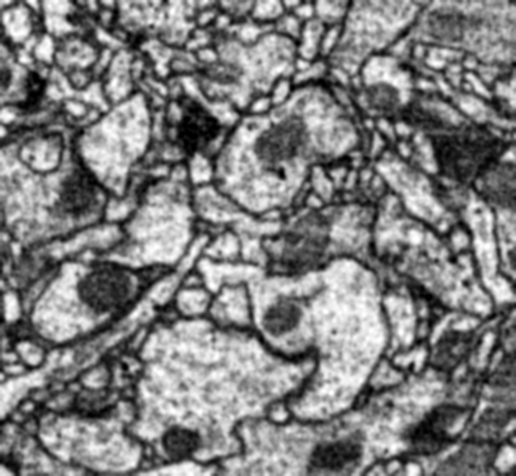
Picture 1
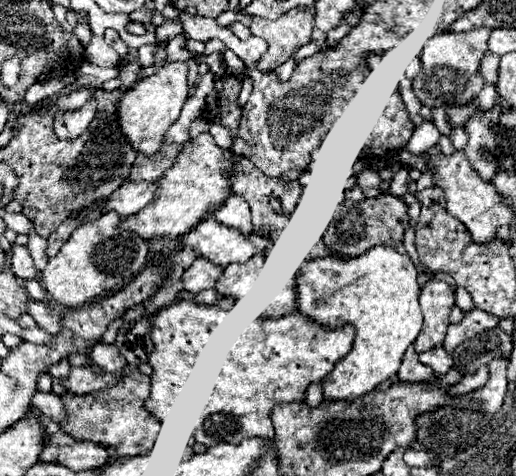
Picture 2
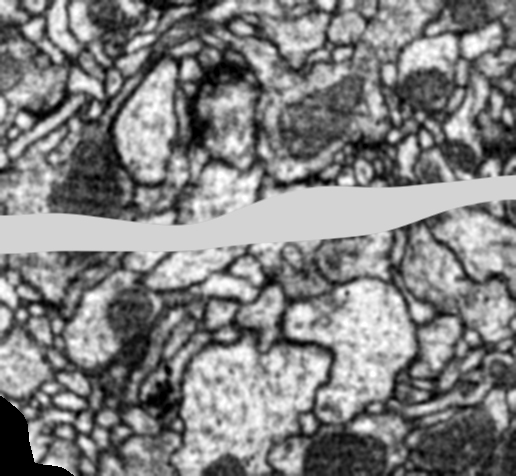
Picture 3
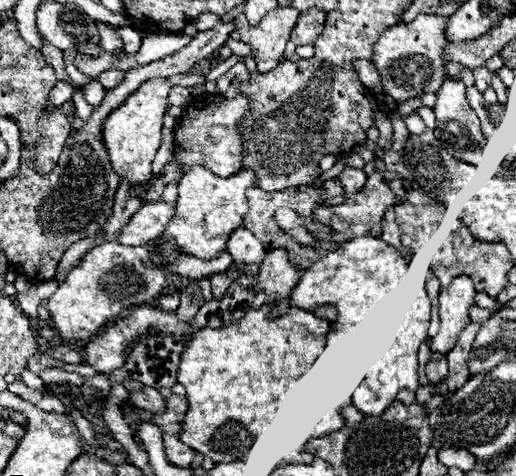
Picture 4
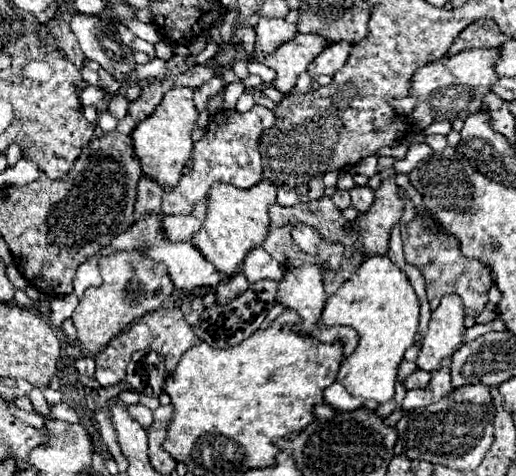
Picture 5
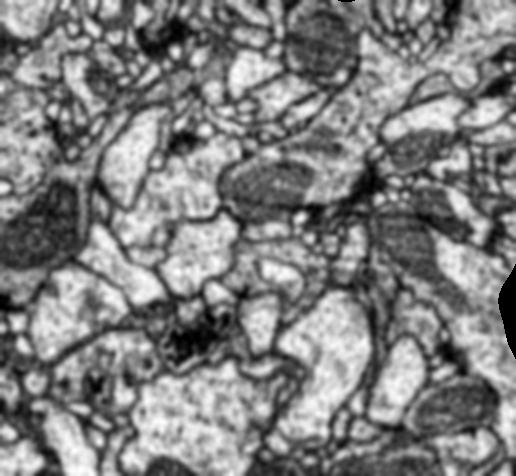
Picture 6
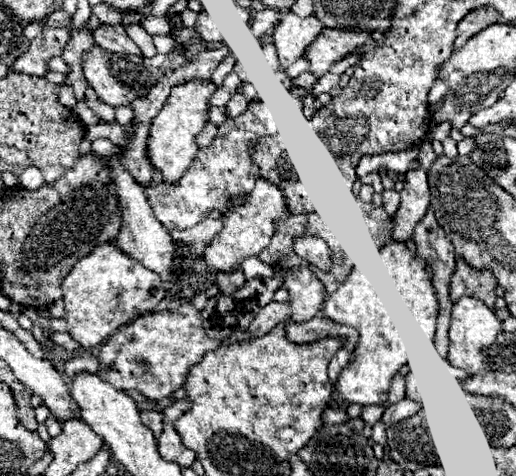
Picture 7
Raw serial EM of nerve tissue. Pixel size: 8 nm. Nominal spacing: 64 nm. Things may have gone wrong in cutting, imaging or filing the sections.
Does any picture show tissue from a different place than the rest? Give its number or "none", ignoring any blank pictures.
none

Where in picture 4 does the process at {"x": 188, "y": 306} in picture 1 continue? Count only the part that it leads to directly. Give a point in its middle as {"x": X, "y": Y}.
{"x": 221, "y": 284}

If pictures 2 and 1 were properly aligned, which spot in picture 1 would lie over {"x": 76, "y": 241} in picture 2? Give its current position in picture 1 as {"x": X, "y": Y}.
{"x": 65, "y": 276}

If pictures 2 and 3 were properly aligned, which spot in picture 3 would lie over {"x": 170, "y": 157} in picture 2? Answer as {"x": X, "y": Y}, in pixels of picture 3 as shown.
{"x": 167, "y": 196}

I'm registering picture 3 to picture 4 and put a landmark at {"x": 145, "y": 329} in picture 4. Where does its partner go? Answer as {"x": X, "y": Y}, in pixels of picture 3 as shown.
{"x": 149, "y": 355}

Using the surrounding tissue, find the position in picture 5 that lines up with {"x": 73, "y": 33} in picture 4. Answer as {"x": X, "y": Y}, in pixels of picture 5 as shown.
{"x": 102, "y": 43}

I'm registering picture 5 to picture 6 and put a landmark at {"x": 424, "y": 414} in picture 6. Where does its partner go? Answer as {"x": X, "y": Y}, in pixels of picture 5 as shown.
{"x": 471, "y": 365}

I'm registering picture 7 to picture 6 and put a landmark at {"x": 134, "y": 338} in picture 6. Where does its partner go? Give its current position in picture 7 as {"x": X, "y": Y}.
{"x": 170, "y": 319}

